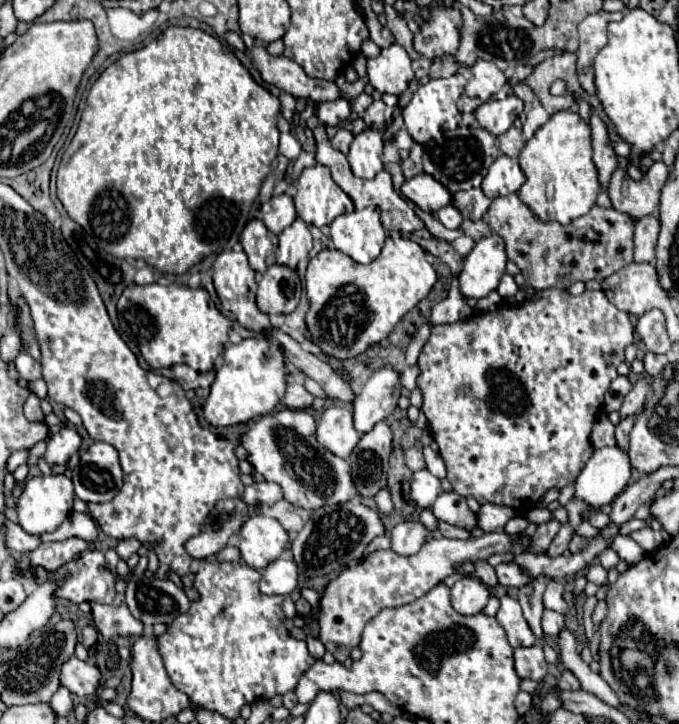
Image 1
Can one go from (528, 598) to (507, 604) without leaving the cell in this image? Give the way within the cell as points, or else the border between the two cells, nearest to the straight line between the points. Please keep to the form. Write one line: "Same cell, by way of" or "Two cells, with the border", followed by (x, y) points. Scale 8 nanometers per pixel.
Two cells, with the border (516, 597), (523, 609), (524, 617), (538, 641)

